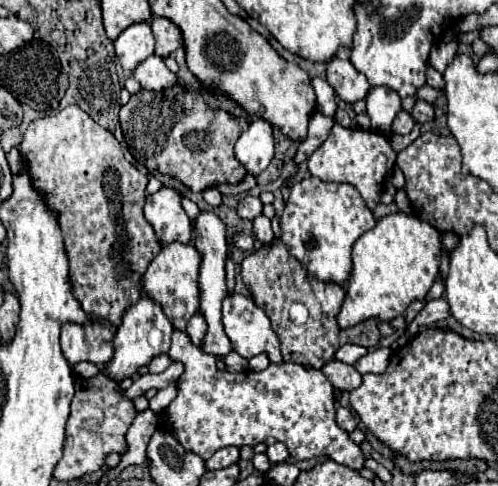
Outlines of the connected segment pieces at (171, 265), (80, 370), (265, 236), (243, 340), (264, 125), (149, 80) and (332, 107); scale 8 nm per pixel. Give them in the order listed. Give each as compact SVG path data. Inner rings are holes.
M172 242L166 248L162 248L162 252L150 262L150 266L142 278L142 290L148 294L148 298L152 298L154 302L158 302L162 306L162 310L170 322L180 322L180 330L198 312L198 304L200 304L200 300L198 300L198 270L200 270L200 252L192 244ZM176 300L186 302L186 314L180 320L176 320L172 316L172 304Z
M80 362L80 364L72 366L72 368L74 368L74 372L76 372L78 376L82 376L82 378L94 378L94 376L100 372L100 368L98 368L96 364L92 364L92 362Z
M264 214L256 216L252 224L254 224L254 236L256 236L262 244L270 244L270 242L274 240L274 232L272 232L272 228L270 228L270 220L268 220Z
M230 294L224 298L224 306L222 306L222 322L224 322L224 330L234 346L234 352L238 352L244 358L252 358L260 352L266 352L270 356L272 364L280 364L282 354L280 354L280 340L276 336L276 332L270 326L268 316L264 314L264 310L260 310L250 298L242 296L242 294Z
M266 120L250 122L250 128L238 138L234 154L248 174L258 176L260 172L264 172L274 158L272 126Z
M152 54L142 64L138 64L138 68L134 70L134 78L146 90L168 90L178 84L178 76L170 72L164 60L156 54Z
M312 78L312 86L314 86L314 92L318 96L318 110L324 114L324 116L334 116L336 112L336 94L334 94L334 88L322 80L322 78Z

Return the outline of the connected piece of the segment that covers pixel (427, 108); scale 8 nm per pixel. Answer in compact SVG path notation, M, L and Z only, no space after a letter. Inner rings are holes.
M420 100L420 102L414 106L412 116L414 116L414 120L420 122L420 124L432 122L432 120L434 120L434 106L428 104L428 102L424 102L424 100Z

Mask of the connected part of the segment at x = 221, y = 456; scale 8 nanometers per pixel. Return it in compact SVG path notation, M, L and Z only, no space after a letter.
M236 446L220 448L210 460L206 460L206 468L208 470L220 470L220 468L226 468L230 464L236 464L238 458L240 458L240 450Z

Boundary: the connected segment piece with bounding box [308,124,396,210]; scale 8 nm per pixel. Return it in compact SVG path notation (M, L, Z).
M334 124L328 140L308 158L308 172L314 178L326 180L326 182L348 182L356 186L366 206L374 210L376 204L380 202L382 184L388 178L394 164L396 164L396 152L392 150L386 136L376 134L372 130L344 128L340 124Z

